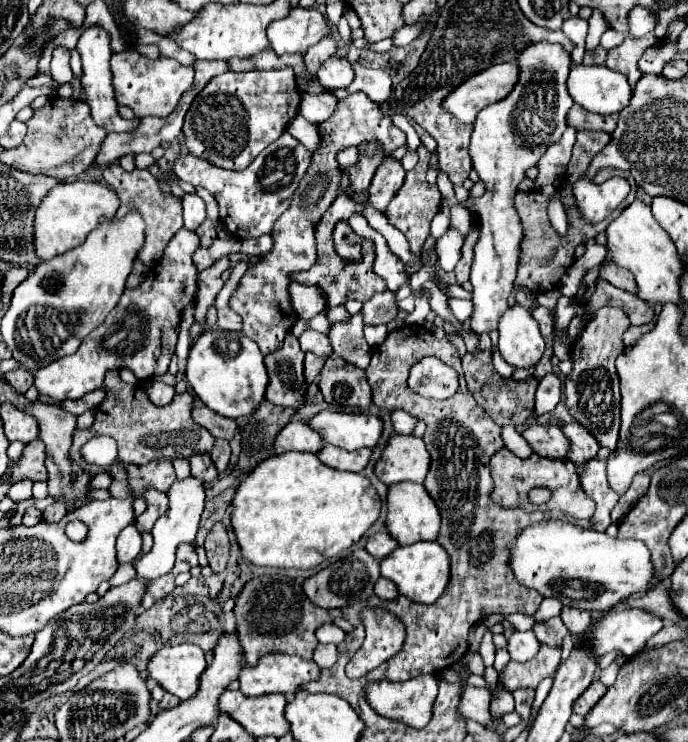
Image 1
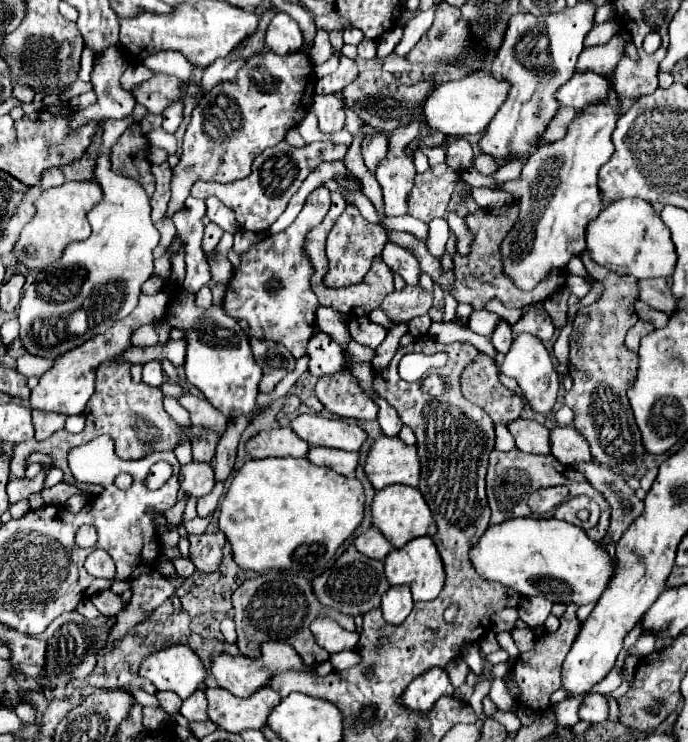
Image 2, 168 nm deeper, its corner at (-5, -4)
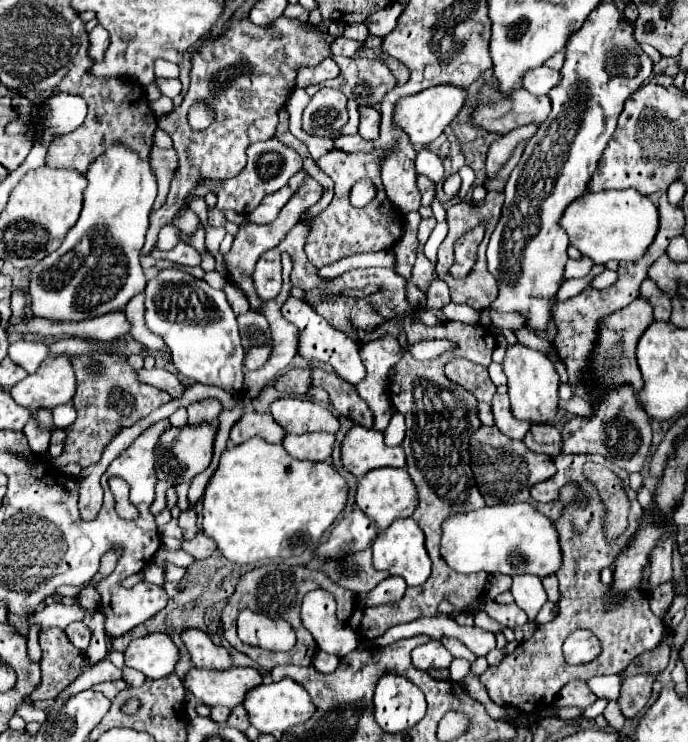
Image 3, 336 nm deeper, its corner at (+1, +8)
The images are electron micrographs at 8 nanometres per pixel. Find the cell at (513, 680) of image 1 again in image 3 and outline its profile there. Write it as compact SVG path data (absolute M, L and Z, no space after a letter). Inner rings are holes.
M561 452L555 458L557 474L549 480L543 480L535 486L531 486L531 498L537 502L553 502L557 500L557 490L575 480L581 484L581 488L589 496L589 506L581 508L577 500L573 500L567 508L565 514L553 522L559 530L559 540L563 548L563 572L559 572L559 590L561 598L557 602L559 612L557 616L547 622L539 624L535 634L521 642L511 654L507 654L501 664L489 666L489 670L479 678L487 692L489 698L499 704L499 706L511 706L517 708L519 712L525 714L539 714L541 710L549 708L557 696L557 692L571 680L587 680L593 676L607 676L607 674L619 674L623 668L629 666L629 662L655 648L661 642L661 632L663 632L663 622L649 610L649 598L645 592L631 592L627 600L613 612L603 612L603 602L607 594L607 586L599 582L599 572L603 566L611 566L615 562L615 556L621 552L621 548L627 544L627 536L619 536L613 542L605 540L605 504L599 500L597 488L583 478L583 464L587 460L593 460L591 454L565 454ZM577 628L589 628L601 638L603 652L595 660L595 664L585 664L585 666L567 666L561 646L565 638L577 630Z

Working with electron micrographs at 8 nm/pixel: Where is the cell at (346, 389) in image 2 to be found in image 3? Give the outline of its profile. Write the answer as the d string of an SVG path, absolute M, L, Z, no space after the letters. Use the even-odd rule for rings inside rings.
M313 368L311 378L313 378L313 386L327 390L333 408L341 416L347 416L365 428L373 426L373 414L353 384L347 384L345 380L341 380L339 376L335 376L323 368Z

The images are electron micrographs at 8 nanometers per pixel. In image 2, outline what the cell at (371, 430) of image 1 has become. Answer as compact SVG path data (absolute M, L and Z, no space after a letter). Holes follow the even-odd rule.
M299 414L291 420L293 432L311 446L327 446L357 452L367 434L341 418L325 418L319 414Z

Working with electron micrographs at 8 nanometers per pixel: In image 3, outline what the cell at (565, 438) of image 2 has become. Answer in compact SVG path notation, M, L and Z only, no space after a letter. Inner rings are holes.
M533 424L523 442L529 450L555 458L563 448L563 434L555 424Z

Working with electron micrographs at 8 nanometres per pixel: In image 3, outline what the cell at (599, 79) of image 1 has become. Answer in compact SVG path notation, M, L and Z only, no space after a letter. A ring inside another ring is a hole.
M539 66L527 74L527 78L523 80L523 88L527 88L531 94L541 96L541 94L549 94L549 90L555 88L559 82L561 82L559 70Z

